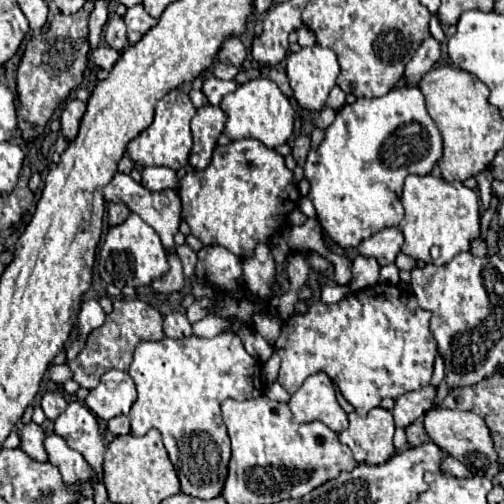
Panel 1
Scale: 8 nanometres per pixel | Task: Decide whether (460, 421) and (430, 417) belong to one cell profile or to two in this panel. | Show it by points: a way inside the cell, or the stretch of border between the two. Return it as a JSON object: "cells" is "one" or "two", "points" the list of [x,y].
{"cells":"one","points":[[445,417]]}

